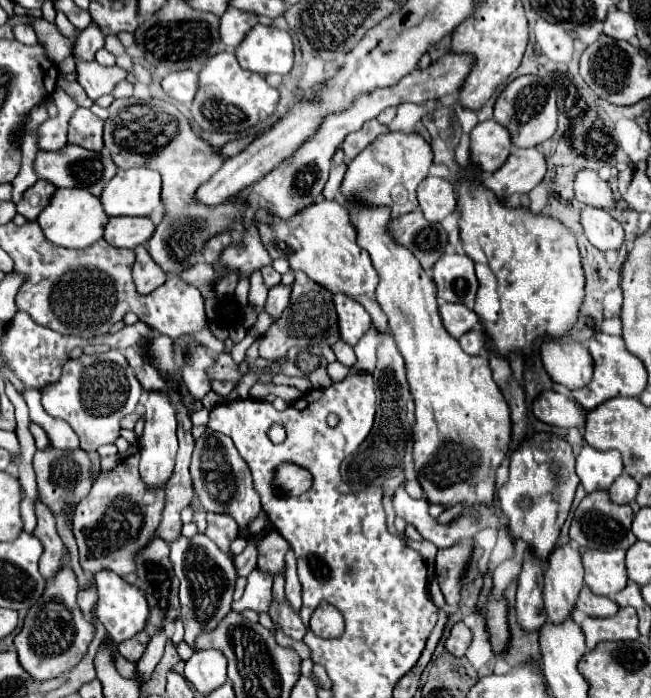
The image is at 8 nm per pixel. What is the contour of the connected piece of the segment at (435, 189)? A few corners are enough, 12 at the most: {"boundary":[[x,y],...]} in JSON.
{"boundary":[[427,177],[417,201],[429,221],[443,221],[457,205],[449,179]]}

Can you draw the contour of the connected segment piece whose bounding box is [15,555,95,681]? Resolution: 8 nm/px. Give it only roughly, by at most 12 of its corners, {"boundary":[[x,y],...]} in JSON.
{"boundary":[[69,555],[15,635],[35,681],[69,673],[95,627]]}

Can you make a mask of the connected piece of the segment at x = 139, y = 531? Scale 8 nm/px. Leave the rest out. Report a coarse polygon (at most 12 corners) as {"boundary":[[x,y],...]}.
{"boundary":[[137,453],[99,473],[77,505],[79,561],[135,573],[155,537],[163,489],[147,503]]}

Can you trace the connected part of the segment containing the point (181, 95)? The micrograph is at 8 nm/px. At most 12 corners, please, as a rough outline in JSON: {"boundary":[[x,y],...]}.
{"boundary":[[195,71],[169,73],[161,85],[187,105],[197,93]]}

